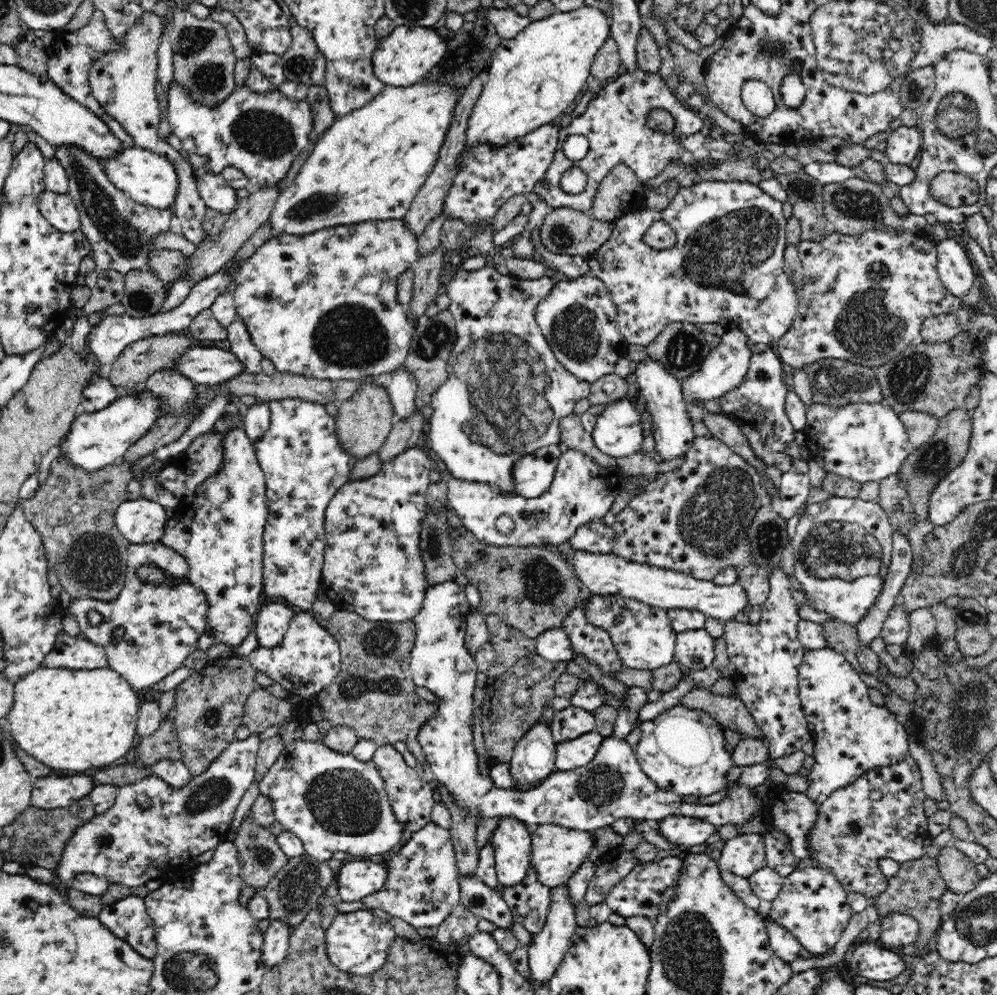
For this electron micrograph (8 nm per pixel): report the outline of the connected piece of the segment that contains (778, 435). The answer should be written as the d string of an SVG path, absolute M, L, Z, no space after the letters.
M772 349L753 354L751 363L743 381L732 390L726 392L726 396L718 398L717 402L722 407L725 415L740 428L746 435L751 449L763 464L776 466L782 473L793 468L792 457L786 453L786 448L794 442L796 430L786 415L787 390L782 380L782 361Z

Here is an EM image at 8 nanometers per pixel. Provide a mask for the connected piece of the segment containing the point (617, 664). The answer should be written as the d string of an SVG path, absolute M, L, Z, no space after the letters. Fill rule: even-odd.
M590 598L582 602L579 606L576 606L576 608L566 616L566 620L564 620L561 628L564 629L568 639L570 639L574 653L580 654L582 658L588 659L589 662L594 662L602 671L602 674L608 676L611 673L622 671L625 665L622 663L620 656L614 648L611 635L602 628L596 628L586 619L586 602L588 602L588 600L590 600Z

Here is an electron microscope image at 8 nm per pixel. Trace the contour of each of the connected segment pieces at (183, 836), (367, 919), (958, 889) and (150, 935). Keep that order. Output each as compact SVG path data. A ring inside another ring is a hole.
M251 734L246 740L234 740L223 752L216 758L212 760L212 764L198 776L192 776L188 784L184 784L182 788L174 788L170 786L165 780L162 780L156 774L150 774L147 777L142 778L140 781L136 781L132 784L123 785L117 789L117 795L115 798L115 803L108 809L105 810L102 814L94 815L89 821L82 823L73 833L72 836L68 839L66 846L64 847L63 853L61 854L61 859L58 861L58 864L55 866L54 872L54 881L51 886L54 890L58 891L62 896L66 895L66 892L69 890L73 878L82 872L92 873L99 877L105 877L106 881L109 884L120 884L128 888L145 886L148 881L155 880L154 872L160 868L160 864L168 864L168 862L174 862L174 858L178 858L182 852L188 854L188 856L194 856L194 858L206 850L215 849L217 844L220 844L222 841L226 841L227 834L229 832L230 824L234 820L234 812L236 812L236 807L242 798L242 795L248 786L255 781L255 766L257 763L257 753L261 744L258 734Z
M371 911L339 912L325 929L326 952L330 963L337 969L352 975L369 975L386 962L390 945L396 936L394 927Z
M947 845L941 848L937 864L947 889L962 896L974 890L981 880L976 871L976 863L955 846Z
M130 894L114 904L103 905L98 919L140 955L150 960L156 956L154 921L147 913L143 898Z

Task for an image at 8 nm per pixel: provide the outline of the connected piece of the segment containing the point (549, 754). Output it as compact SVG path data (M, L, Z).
M540 720L530 728L516 744L510 760L510 773L516 781L514 788L550 776L555 766L556 746L551 725Z

